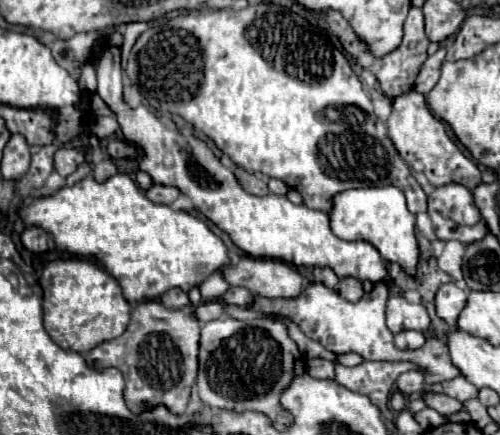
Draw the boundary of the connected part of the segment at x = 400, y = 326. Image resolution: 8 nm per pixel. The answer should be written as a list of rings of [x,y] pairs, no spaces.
[[[391,296],[387,300],[387,328],[393,334],[401,330],[425,332],[431,328],[431,320],[421,304],[411,304],[403,296]]]

